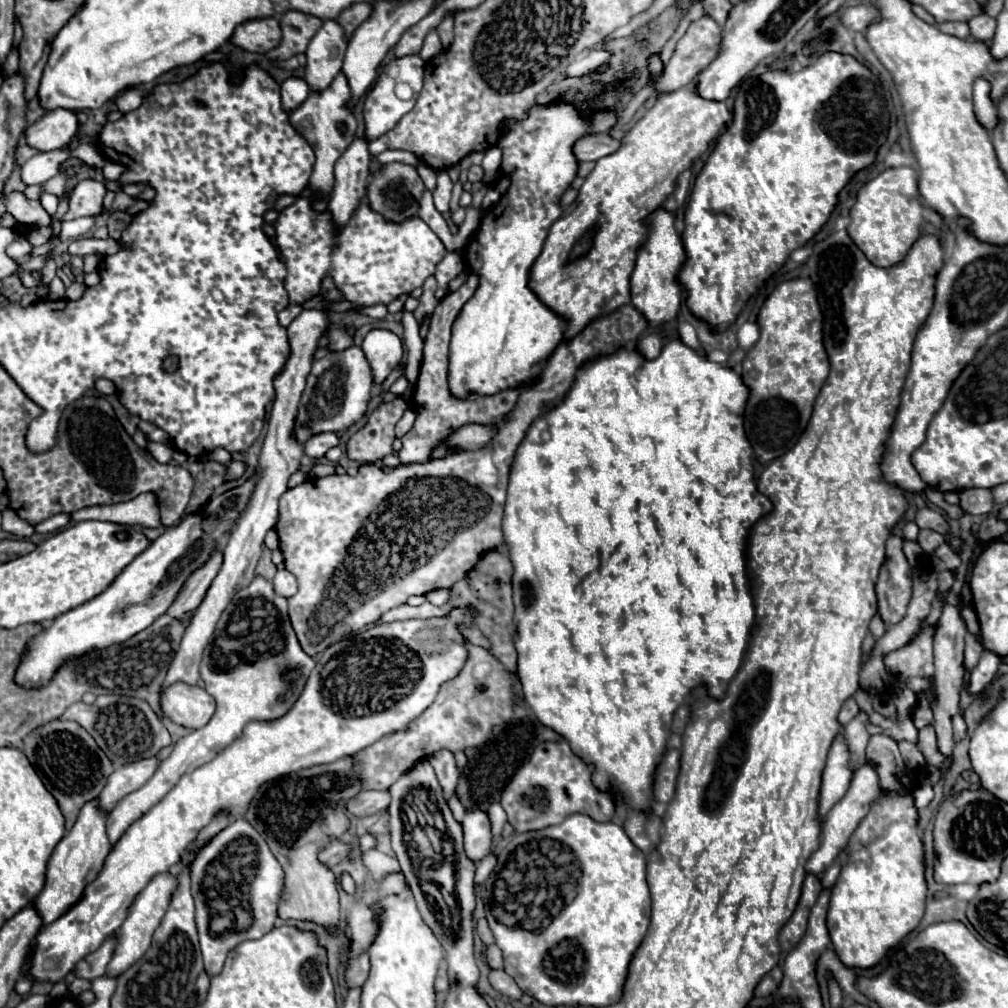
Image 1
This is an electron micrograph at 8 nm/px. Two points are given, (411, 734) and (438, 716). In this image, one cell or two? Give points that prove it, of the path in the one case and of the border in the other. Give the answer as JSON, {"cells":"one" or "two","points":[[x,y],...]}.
{"cells":"one","points":[[424,730]]}

